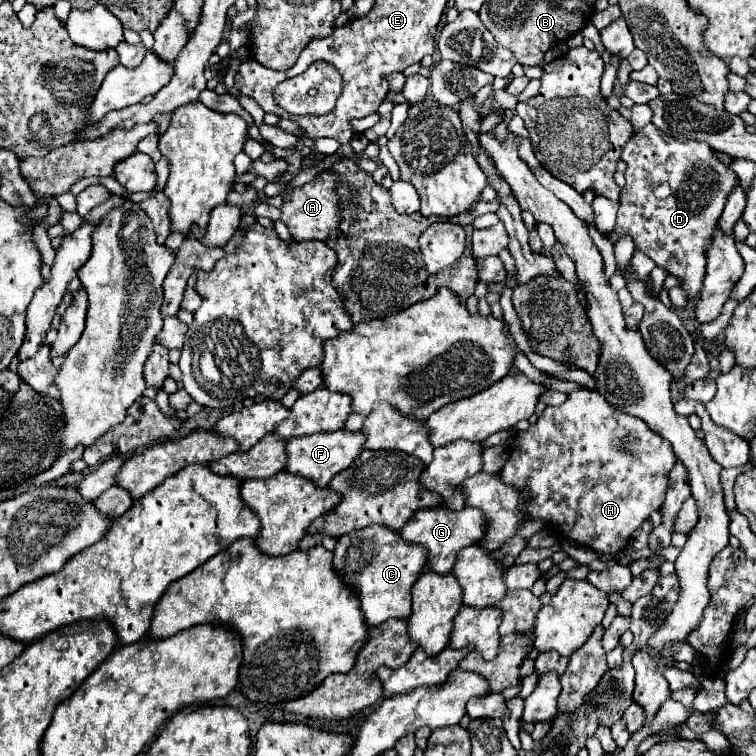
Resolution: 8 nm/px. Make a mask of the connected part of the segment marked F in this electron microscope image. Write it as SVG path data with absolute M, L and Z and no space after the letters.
M337 430L337 432L319 432L309 436L291 438L287 442L287 470L293 474L301 474L305 478L311 478L319 488L327 488L329 480L339 474L341 470L349 468L355 458L363 452L365 434L363 432L349 432L349 430Z

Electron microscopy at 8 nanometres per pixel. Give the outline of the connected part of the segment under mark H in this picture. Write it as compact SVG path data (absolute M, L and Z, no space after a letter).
M579 388L573 390L567 400L561 406L547 406L545 412L537 418L537 422L533 426L529 426L529 430L519 432L511 444L511 456L505 464L505 468L501 470L501 478L503 482L515 486L515 488L527 488L529 490L529 502L527 512L531 514L531 518L543 518L545 522L555 524L565 536L569 536L571 540L575 540L577 544L591 548L599 554L617 554L619 550L623 550L631 538L631 534L649 518L651 512L655 512L661 504L663 504L663 496L667 490L667 476L671 472L671 468L675 466L675 454L671 452L671 444L667 444L667 440L663 440L659 434L651 432L647 428L647 424L641 424L641 420L633 420L633 416L625 414L625 412L615 412L615 408L611 408L611 404L607 404L607 400L603 400L603 396L599 396L595 390L587 390L587 388Z

